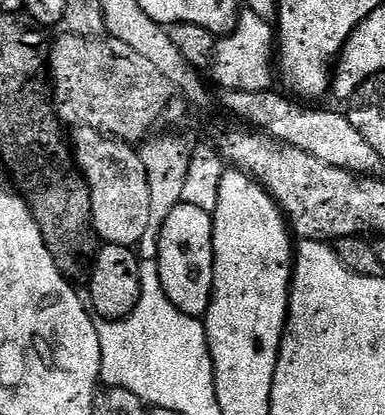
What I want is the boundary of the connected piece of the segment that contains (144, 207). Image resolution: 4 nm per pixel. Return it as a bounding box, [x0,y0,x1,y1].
[73,128,149,247]

